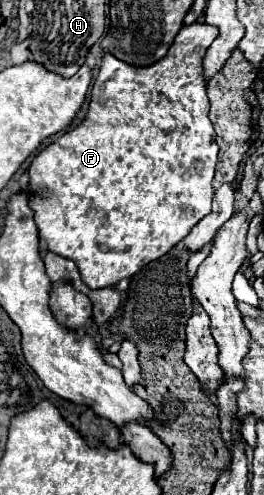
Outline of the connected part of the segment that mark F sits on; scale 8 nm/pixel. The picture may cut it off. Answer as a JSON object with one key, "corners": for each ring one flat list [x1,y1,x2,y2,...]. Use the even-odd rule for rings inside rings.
{"corners":[[194,22,190,26,184,26,176,34,176,40,172,42,168,54,162,60,158,60,158,64,150,64,150,68,130,68,130,64,122,64,122,60,118,60,110,54,104,54,100,74,96,76,96,80,92,84,92,94,90,94,90,104,88,104,86,118,78,126,74,126,72,130,58,136,54,142,50,142,44,150,40,150,36,154,36,158,32,160,32,164,30,164,30,170,28,170,28,174,30,174,28,202,30,202,30,208,34,210,34,220,36,220,36,226,38,226,38,234,40,234,40,238,46,240,46,246,52,252,76,262,84,284,92,290,94,288,116,286,120,280,134,276,148,262,164,256,212,208,212,196,214,196,212,180,214,180,214,168,216,168,216,162,218,162,218,144,216,144,214,126,208,118,208,98,206,98,206,78,204,78,202,58,204,58,206,48,214,42,216,36,218,36,218,28,214,28,206,22]]}

